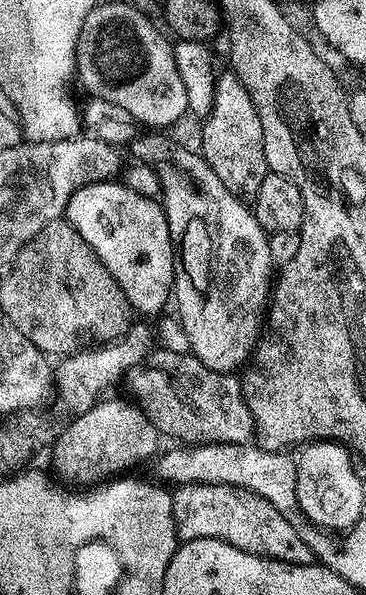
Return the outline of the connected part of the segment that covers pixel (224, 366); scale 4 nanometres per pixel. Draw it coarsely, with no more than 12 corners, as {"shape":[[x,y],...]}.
{"shape":[[128,146],[159,175],[176,313],[219,373],[253,356],[274,261],[199,152]]}

